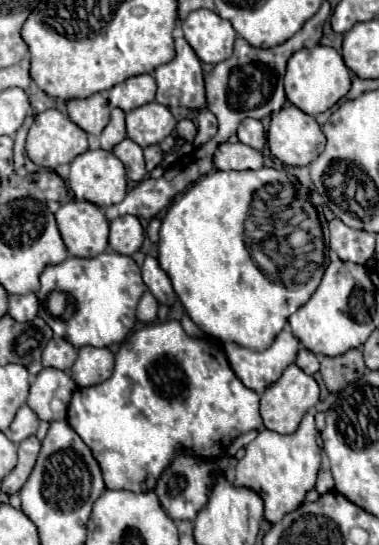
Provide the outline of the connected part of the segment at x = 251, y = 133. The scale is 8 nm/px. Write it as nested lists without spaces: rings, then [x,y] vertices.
[[[245,118],[237,128],[237,136],[243,144],[247,144],[255,150],[263,150],[263,146],[265,146],[265,128],[259,120]]]

